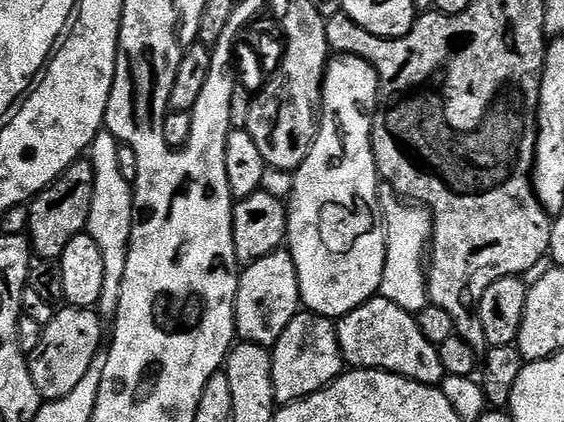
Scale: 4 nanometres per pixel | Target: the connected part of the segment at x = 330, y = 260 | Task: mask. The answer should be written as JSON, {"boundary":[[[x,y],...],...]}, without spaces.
{"boundary":[[[336,54],[329,59],[328,67],[324,69],[324,87],[321,88],[319,99],[322,101],[322,111],[318,116],[318,127],[316,129],[316,140],[312,144],[309,156],[305,158],[299,169],[293,175],[293,190],[287,201],[288,209],[288,239],[286,241],[287,251],[291,252],[296,267],[296,277],[300,283],[300,298],[303,307],[309,312],[315,312],[318,316],[339,318],[350,314],[358,306],[362,306],[367,300],[372,299],[380,291],[382,282],[382,270],[386,266],[386,242],[387,235],[384,230],[384,217],[380,206],[378,195],[378,173],[376,171],[376,159],[372,153],[372,115],[375,113],[380,98],[380,79],[366,62],[357,56],[346,56]]]}

